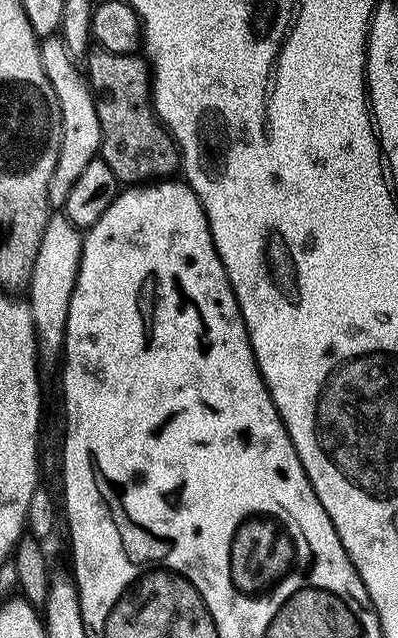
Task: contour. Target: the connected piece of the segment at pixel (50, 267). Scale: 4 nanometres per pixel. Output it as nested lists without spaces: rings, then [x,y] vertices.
[[[51,213],[49,222],[45,225],[43,239],[40,240],[39,251],[33,264],[32,280],[26,292],[34,335],[37,338],[39,361],[45,365],[54,361],[57,363],[65,349],[67,314],[71,294],[78,279],[82,240],[81,231],[67,220],[65,213]]]

